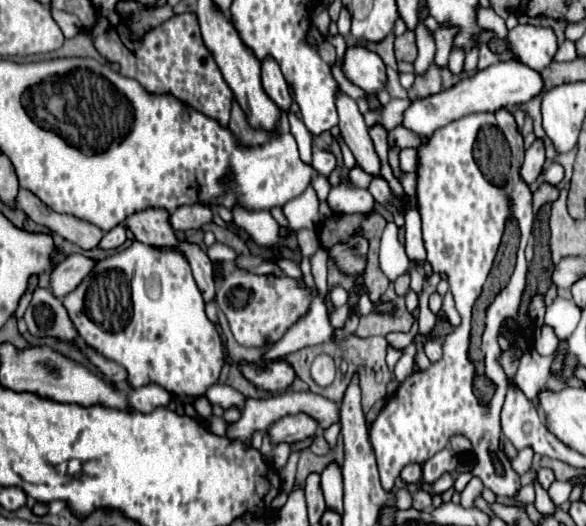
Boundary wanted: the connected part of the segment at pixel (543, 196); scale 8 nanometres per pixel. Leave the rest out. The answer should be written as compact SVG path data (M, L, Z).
M542 183L542 185L538 187L538 191L534 193L534 213L538 213L538 209L540 209L544 203L556 201L558 195L560 195L558 187L552 187L552 185L548 185L548 183Z

